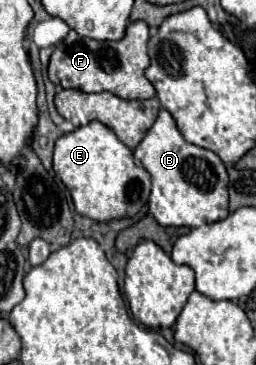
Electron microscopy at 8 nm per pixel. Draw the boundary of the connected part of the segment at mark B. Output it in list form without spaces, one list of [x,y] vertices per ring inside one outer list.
[[[160,109],[154,125],[134,149],[134,157],[152,177],[148,207],[160,225],[198,227],[228,215],[228,173],[222,159],[214,151],[188,143],[166,109]]]

